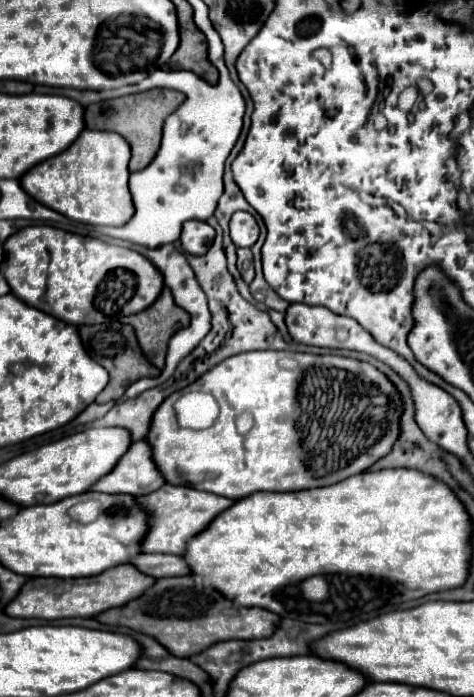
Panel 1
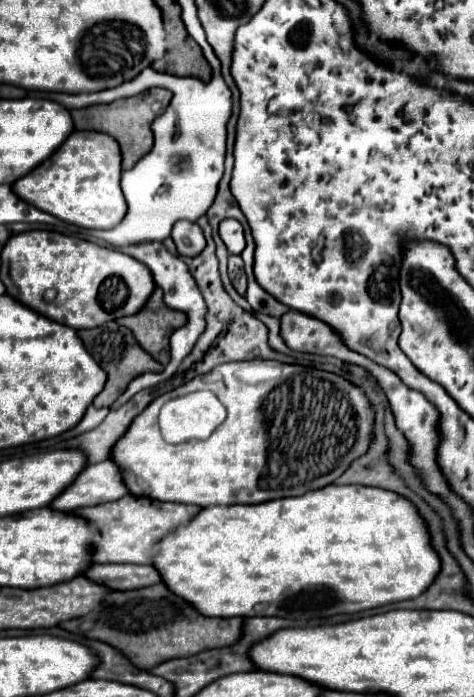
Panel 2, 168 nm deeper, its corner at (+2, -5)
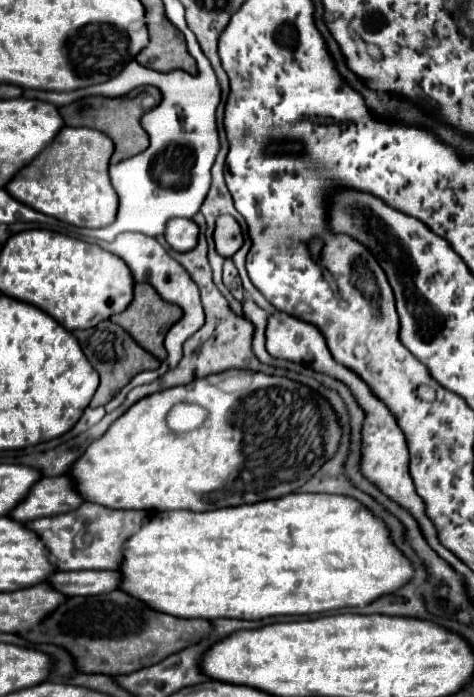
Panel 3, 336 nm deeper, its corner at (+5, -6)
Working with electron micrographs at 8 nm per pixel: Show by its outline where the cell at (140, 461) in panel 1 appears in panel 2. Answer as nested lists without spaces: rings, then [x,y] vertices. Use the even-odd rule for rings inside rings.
[[[107,459],[103,463],[89,465],[89,469],[85,469],[85,473],[81,473],[81,477],[77,477],[77,481],[73,481],[73,485],[65,489],[65,493],[61,493],[61,497],[57,497],[57,501],[53,501],[49,507],[65,509],[65,513],[69,513],[81,507],[121,499],[127,493],[129,491],[121,481],[117,465]]]

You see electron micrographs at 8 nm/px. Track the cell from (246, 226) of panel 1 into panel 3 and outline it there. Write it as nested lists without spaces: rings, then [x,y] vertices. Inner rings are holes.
[[[220,216],[216,220],[214,230],[214,242],[216,252],[224,258],[230,258],[236,254],[236,250],[242,246],[242,228],[232,216]]]

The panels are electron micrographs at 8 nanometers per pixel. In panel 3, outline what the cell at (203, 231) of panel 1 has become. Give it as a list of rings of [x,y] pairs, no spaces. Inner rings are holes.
[[[174,218],[166,224],[164,238],[178,252],[194,250],[194,246],[198,244],[198,226],[186,218]]]

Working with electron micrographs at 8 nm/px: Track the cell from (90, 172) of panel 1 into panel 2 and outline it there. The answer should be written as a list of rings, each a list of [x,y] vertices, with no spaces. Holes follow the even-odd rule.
[[[73,131],[57,151],[11,185],[25,203],[87,229],[113,229],[127,213],[121,187],[119,143],[99,131]]]

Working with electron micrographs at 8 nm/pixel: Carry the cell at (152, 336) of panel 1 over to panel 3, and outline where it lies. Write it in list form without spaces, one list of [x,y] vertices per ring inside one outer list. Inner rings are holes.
[[[136,284],[134,288],[134,300],[132,304],[120,312],[114,314],[110,320],[116,322],[118,326],[122,326],[144,350],[148,350],[150,354],[154,354],[158,360],[166,360],[166,348],[164,348],[164,336],[168,334],[168,330],[182,318],[182,308],[178,308],[176,304],[168,304],[160,298],[160,294],[150,286],[150,284]]]

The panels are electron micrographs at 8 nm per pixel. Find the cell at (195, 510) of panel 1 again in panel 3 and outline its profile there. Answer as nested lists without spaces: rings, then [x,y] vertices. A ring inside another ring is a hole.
[[[84,502],[72,512],[38,518],[26,526],[32,526],[42,538],[46,538],[46,546],[50,546],[54,558],[58,558],[58,570],[118,570],[124,560],[126,540],[132,538],[146,520],[146,510],[114,510],[94,502]]]

